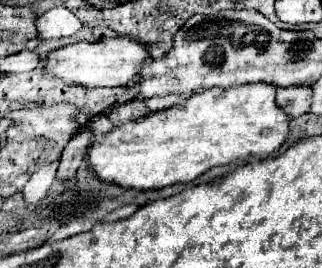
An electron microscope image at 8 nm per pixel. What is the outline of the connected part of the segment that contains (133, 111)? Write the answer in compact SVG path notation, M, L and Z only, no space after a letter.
M134 99L134 101L126 101L122 105L116 105L110 113L108 113L108 119L114 123L114 125L120 125L124 121L132 121L132 119L140 119L146 115L146 107L144 107L144 101L140 99Z

